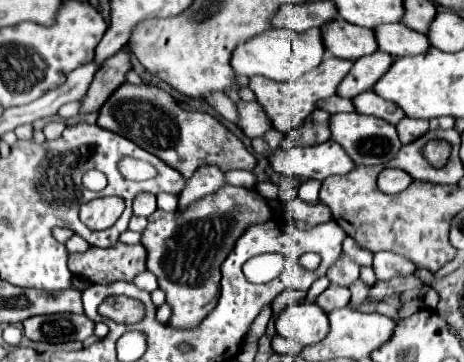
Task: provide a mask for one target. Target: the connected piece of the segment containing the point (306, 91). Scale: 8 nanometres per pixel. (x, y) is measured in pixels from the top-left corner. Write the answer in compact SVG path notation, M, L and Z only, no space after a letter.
M326 57L324 63L320 63L320 67L316 67L316 71L310 71L308 75L302 75L296 81L278 83L278 81L264 79L264 77L252 77L250 79L250 89L256 93L260 105L270 115L272 125L276 129L280 129L282 133L290 133L290 131L296 131L296 129L300 129L304 125L306 117L310 117L312 111L316 109L318 101L336 95L338 85L350 73L350 69L352 69L350 61L336 59L336 57Z

